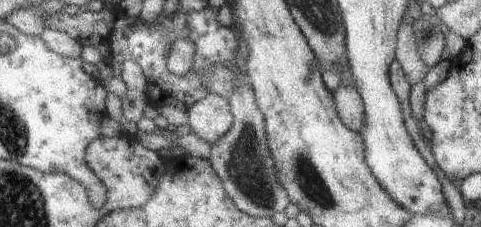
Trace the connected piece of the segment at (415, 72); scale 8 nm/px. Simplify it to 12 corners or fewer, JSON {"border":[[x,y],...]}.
{"border":[[410,20],[402,23],[396,60],[410,87],[420,83],[430,67],[418,55]]}

